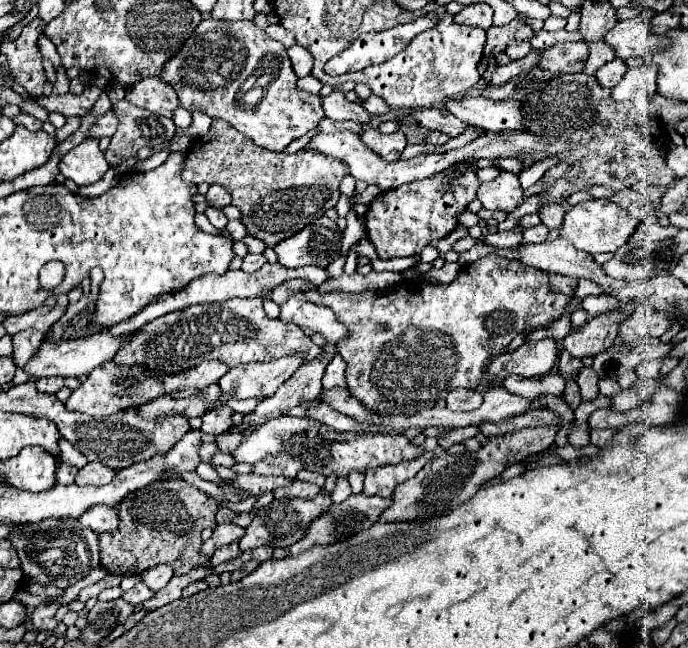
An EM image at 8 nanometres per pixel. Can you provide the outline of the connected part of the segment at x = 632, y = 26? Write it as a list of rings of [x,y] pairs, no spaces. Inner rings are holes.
[[[639,16],[633,20],[617,22],[605,36],[603,42],[615,50],[615,58],[627,60],[633,56],[649,58],[655,50],[665,48],[667,38],[657,36],[649,30],[647,22],[643,22]]]

